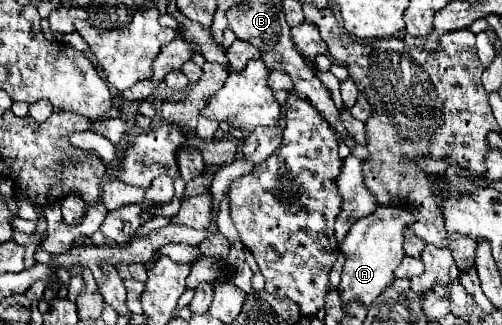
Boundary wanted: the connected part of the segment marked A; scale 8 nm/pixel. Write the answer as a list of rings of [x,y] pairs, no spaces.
[[[378,207],[372,215],[362,217],[354,223],[346,239],[340,243],[340,251],[346,257],[342,281],[340,281],[340,297],[344,301],[360,299],[364,305],[370,305],[394,279],[394,269],[400,265],[404,251],[402,239],[404,229],[414,223],[414,213],[410,207]]]

